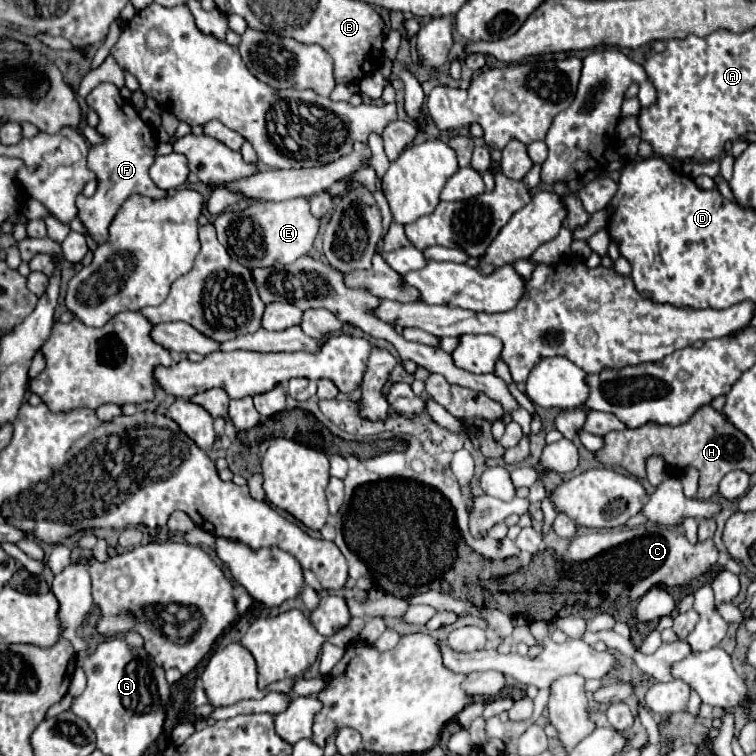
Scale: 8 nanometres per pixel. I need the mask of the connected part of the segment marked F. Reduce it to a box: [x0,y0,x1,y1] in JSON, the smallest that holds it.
[77,83,169,245]

